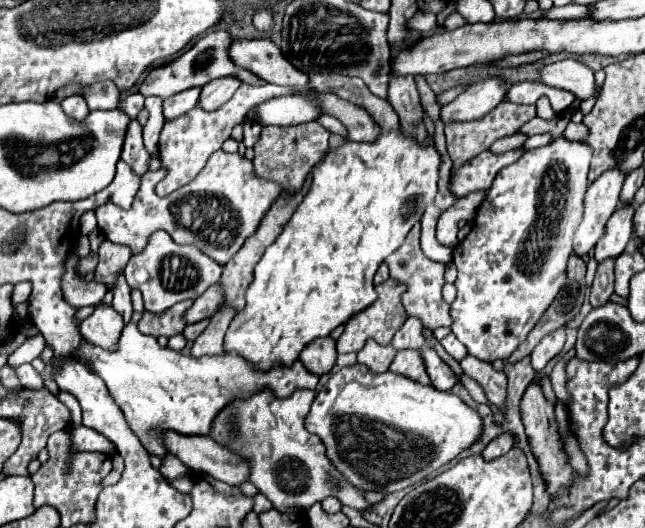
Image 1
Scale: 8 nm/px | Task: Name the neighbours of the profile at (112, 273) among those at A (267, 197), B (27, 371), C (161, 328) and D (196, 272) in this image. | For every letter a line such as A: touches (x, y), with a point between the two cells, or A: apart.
A: touches (120, 243)
B: apart
C: apart
D: touches (127, 264)

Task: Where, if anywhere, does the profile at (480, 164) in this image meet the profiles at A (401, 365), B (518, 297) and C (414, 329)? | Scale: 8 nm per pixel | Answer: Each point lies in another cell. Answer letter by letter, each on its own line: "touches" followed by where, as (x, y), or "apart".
A: apart
B: touches (504, 167)
C: apart

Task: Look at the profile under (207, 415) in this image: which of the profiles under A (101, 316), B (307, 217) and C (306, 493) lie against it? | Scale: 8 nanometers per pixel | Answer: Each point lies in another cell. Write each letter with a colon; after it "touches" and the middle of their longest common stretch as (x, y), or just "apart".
A: touches (105, 348)
B: touches (254, 366)
C: touches (258, 394)

